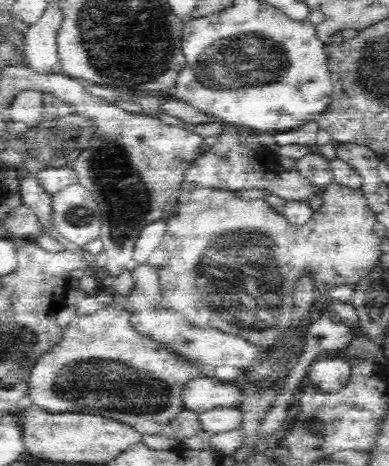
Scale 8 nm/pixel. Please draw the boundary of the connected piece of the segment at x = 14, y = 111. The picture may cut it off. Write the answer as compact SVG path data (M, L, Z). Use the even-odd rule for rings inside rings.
M34 90L20 92L10 106L10 128L14 134L24 135L30 128L38 127L44 120L44 94Z

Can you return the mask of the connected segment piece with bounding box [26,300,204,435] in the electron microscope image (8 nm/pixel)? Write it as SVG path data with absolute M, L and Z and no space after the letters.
M114 300L94 314L76 315L68 325L62 327L62 338L58 345L46 350L29 374L26 401L50 413L73 411L114 419L133 426L141 435L172 435L170 421L184 409L181 401L182 387L190 379L204 375L196 366L186 365L186 362L174 357L169 350L159 348L155 342L135 332L128 324L129 313L118 310L118 306L124 305L120 304L120 300Z

